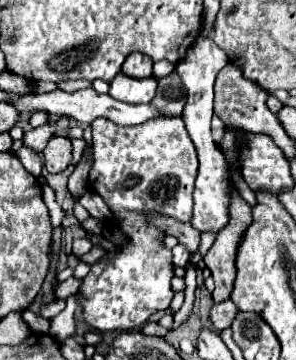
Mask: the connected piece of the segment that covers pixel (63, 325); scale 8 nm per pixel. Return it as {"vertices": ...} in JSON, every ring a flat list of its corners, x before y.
{"vertices":[[79,295,67,299,67,307,50,320,49,335,59,343,71,337,75,332,74,314,79,307]]}

